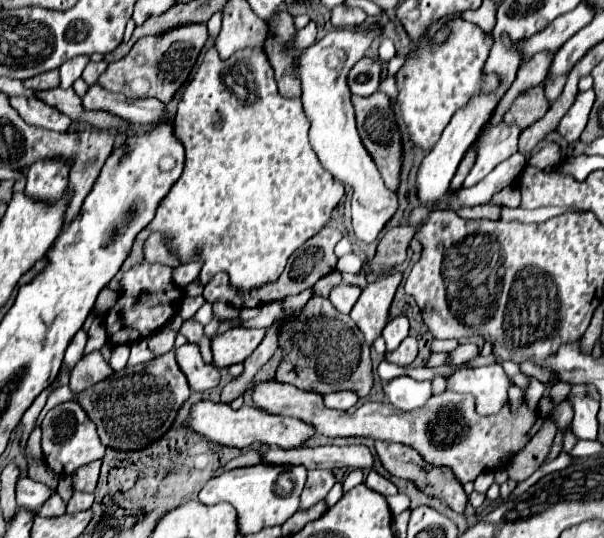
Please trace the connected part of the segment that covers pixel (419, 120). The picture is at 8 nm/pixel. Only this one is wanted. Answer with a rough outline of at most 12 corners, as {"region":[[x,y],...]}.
{"region":[[451,20],[449,40],[419,42],[397,72],[411,140],[435,146],[477,90],[491,36]]}

